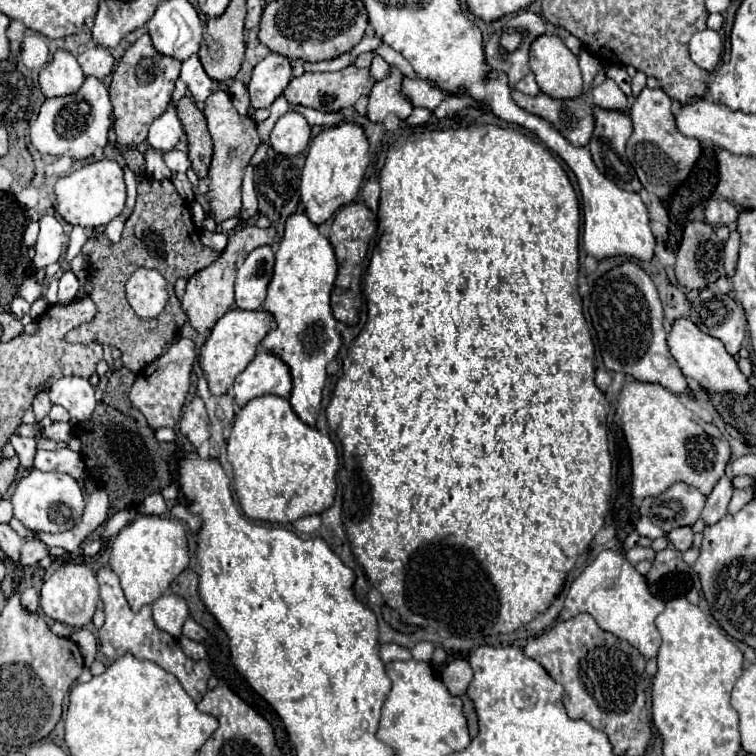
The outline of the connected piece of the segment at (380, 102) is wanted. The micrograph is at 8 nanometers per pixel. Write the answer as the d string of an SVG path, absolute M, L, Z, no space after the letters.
M393 68L385 80L377 82L371 88L367 106L367 116L371 122L383 122L383 118L389 112L397 114L401 120L405 120L411 114L413 106L401 94L401 78L403 78L401 72Z

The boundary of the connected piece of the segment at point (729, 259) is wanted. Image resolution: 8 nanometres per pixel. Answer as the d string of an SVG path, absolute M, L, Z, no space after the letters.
M731 232L729 240L725 242L725 274L731 278L735 274L735 262L739 252L739 234Z

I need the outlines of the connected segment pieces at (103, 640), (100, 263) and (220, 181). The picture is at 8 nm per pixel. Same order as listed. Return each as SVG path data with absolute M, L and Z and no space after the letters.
M111 568L99 570L97 580L99 580L99 586L101 586L101 600L105 602L105 624L99 630L99 648L101 648L101 652L109 660L115 660L115 658L123 656L125 652L131 652L133 656L137 656L141 660L157 662L163 670L175 674L179 678L181 686L185 688L185 692L195 702L199 702L203 698L203 694L205 694L207 680L211 676L209 664L205 660L193 660L193 658L185 656L183 650L181 650L179 640L171 638L167 632L163 632L163 630L159 630L155 626L153 616L151 616L151 606L143 606L141 614L133 614L133 610L129 608L129 604L125 600L123 590L121 590L119 576Z
M145 178L137 186L137 204L127 218L123 236L117 244L109 244L105 236L99 236L97 242L89 242L83 246L83 252L89 254L89 274L95 282L95 290L91 294L93 302L97 304L97 314L89 324L83 324L81 328L73 328L65 334L67 342L101 342L109 344L113 348L119 348L123 354L123 366L131 372L139 372L147 364L151 364L155 358L165 354L173 338L179 334L181 326L187 322L187 316L181 308L179 298L171 292L171 300L167 302L165 310L149 320L139 318L127 298L125 298L125 282L137 268L155 268L161 274L165 274L167 282L173 286L179 278L189 278L197 270L209 266L219 258L221 252L215 252L201 244L199 230L195 228L189 212L189 204L177 194L171 180L155 180Z
M223 90L213 92L207 102L205 102L205 118L209 124L209 132L213 138L213 160L211 160L211 168L209 168L209 206L213 212L213 218L217 222L223 222L227 218L235 218L241 210L241 182L243 182L243 172L247 168L247 164L251 162L251 156L255 154L257 146L259 146L259 136L255 130L255 122L247 116L241 116L233 102L231 96Z

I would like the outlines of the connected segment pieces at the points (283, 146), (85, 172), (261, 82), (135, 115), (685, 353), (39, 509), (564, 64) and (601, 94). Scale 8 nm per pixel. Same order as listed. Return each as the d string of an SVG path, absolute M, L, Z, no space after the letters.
M289 110L275 122L269 142L275 152L293 156L307 148L309 138L311 138L311 126L307 124L307 120L299 112Z
M107 158L85 164L83 168L71 172L69 176L59 178L55 184L55 194L57 194L55 210L63 216L65 222L73 226L85 226L85 228L105 226L113 218L117 218L125 208L127 190L125 190L123 168L119 166L119 162Z
M271 52L263 58L251 76L247 86L253 108L269 108L277 96L283 94L291 80L291 62L281 54Z
M143 34L135 44L127 48L127 52L123 54L117 68L111 74L111 86L109 86L113 114L115 114L113 128L117 134L117 142L121 146L135 148L145 142L151 122L157 116L161 116L167 110L167 104L171 102L171 94L179 78L179 70L181 70L181 62L159 54L151 44L149 34Z
M685 318L675 320L675 324L667 336L667 344L669 344L669 350L671 350L673 358L677 360L681 372L687 378L697 380L705 390L729 392L729 394L739 396L739 398L745 398L753 392L753 386L739 370L739 364L735 362L735 358L731 354L727 354L723 342L709 336L709 334L703 334L691 320L685 320Z
M33 470L17 484L11 502L15 508L15 518L21 520L27 528L51 532L51 534L71 530L81 520L85 510L85 498L79 482L63 472Z
M541 34L535 38L535 42L531 42L529 66L545 94L553 98L581 96L583 82L577 56L559 36Z
M611 78L591 90L591 104L603 106L603 110L623 110L625 114L629 112L629 98Z

